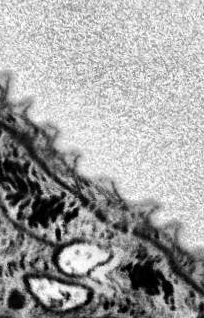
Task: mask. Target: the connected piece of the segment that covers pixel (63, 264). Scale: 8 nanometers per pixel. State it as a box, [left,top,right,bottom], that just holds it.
[57,241,109,275]

